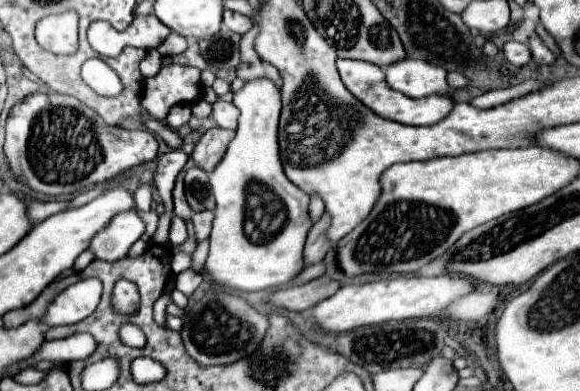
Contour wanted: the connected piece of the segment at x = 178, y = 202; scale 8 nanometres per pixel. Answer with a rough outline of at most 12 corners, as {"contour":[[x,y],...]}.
{"contour":[[183,172],[173,190],[173,214],[189,222],[193,210],[185,200]]}

